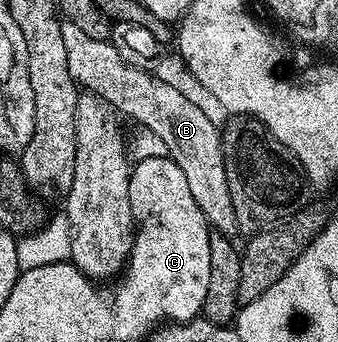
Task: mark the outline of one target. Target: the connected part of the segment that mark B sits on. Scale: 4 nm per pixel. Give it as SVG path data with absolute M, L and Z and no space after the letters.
M63 21L63 38L69 75L73 75L80 90L106 101L116 114L132 117L137 124L152 129L154 140L167 148L164 149L166 156L181 167L185 183L189 183L189 191L193 191L193 199L208 226L224 235L238 234L239 224L229 195L229 179L225 175L220 126L210 121L197 102L190 102L181 91L163 83L154 72L127 65L110 40L89 39L85 31L68 21Z

